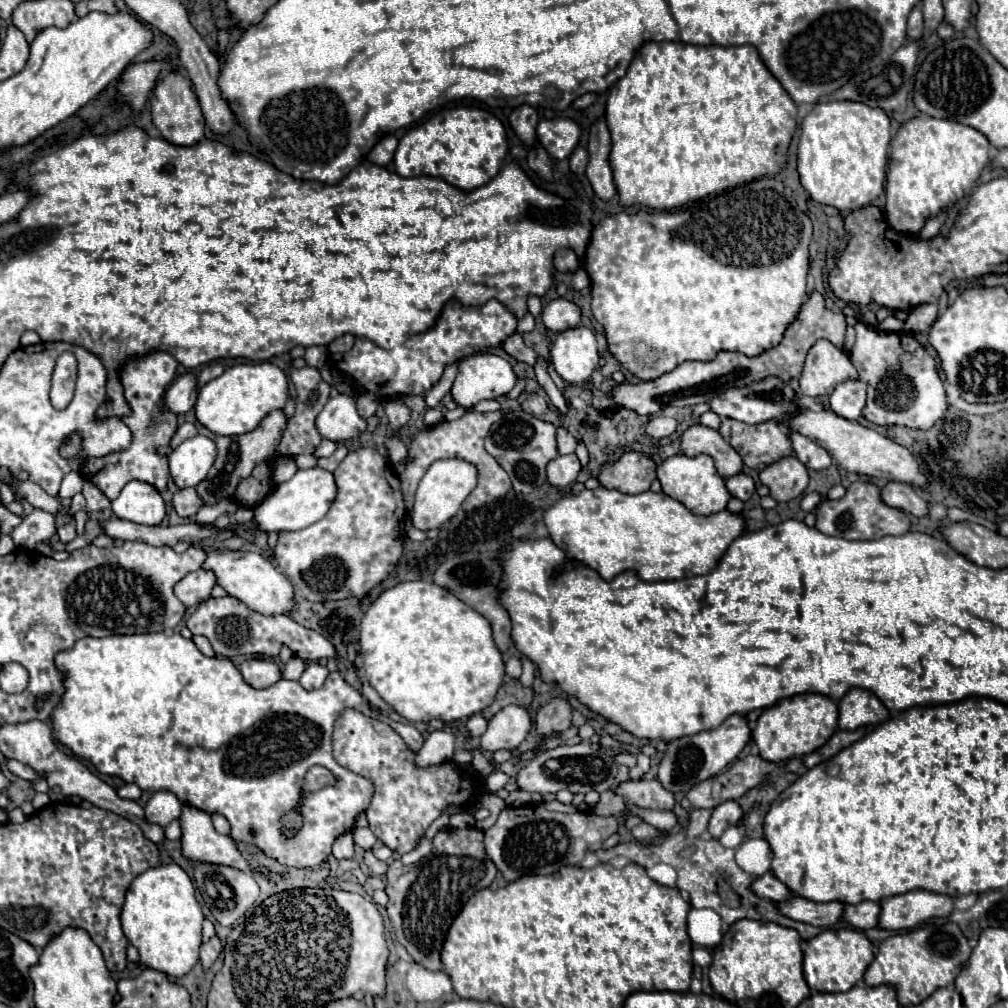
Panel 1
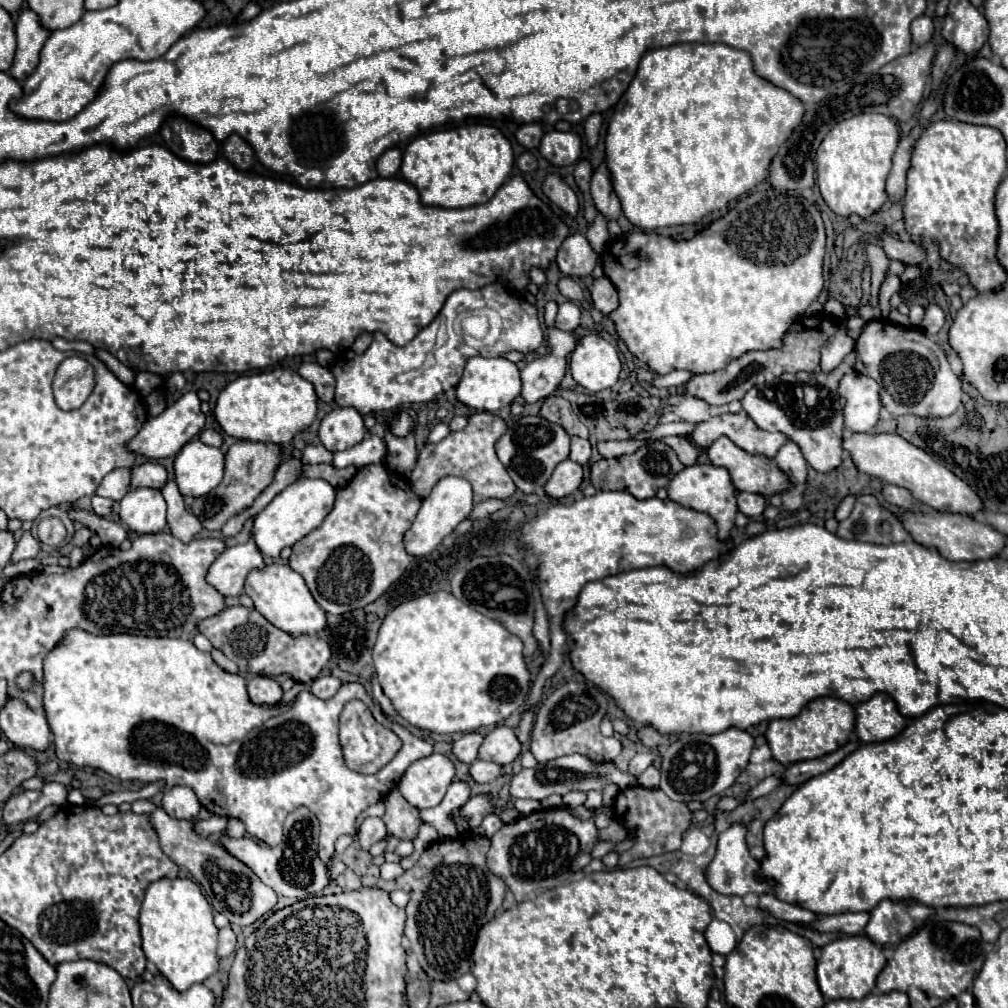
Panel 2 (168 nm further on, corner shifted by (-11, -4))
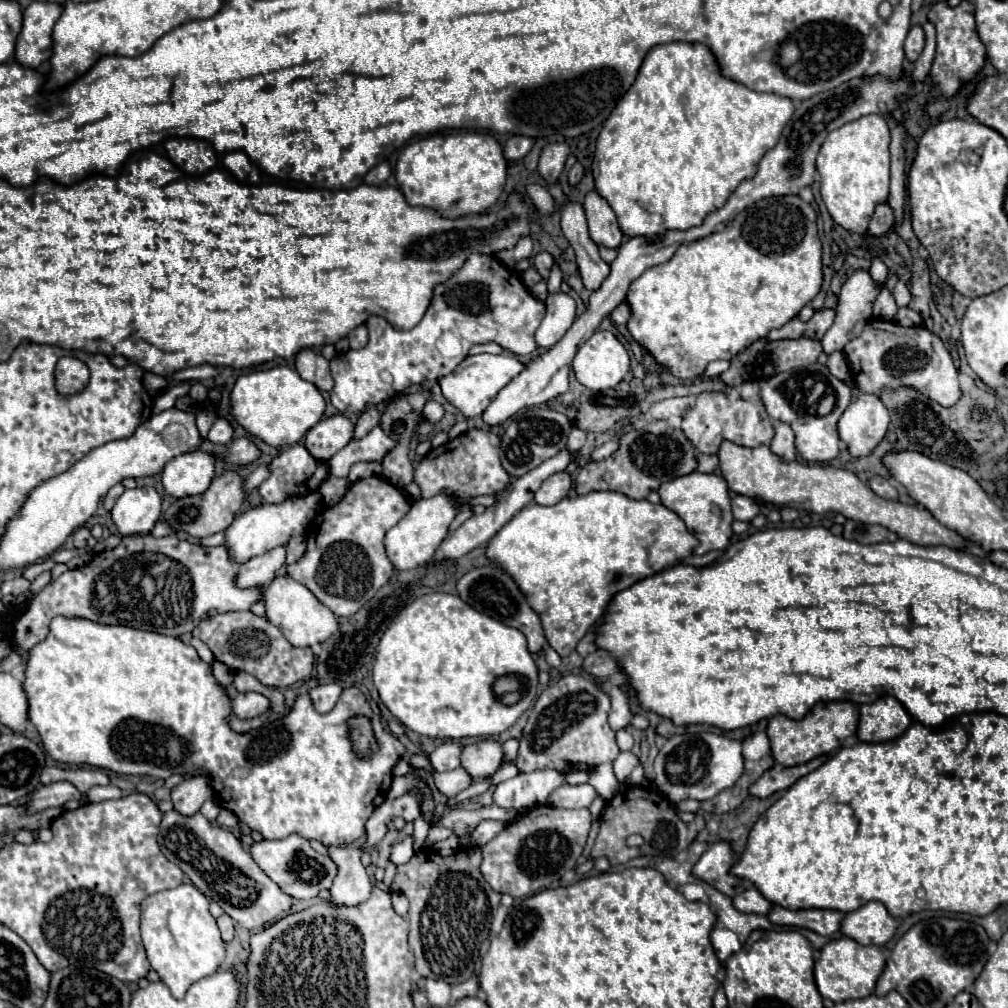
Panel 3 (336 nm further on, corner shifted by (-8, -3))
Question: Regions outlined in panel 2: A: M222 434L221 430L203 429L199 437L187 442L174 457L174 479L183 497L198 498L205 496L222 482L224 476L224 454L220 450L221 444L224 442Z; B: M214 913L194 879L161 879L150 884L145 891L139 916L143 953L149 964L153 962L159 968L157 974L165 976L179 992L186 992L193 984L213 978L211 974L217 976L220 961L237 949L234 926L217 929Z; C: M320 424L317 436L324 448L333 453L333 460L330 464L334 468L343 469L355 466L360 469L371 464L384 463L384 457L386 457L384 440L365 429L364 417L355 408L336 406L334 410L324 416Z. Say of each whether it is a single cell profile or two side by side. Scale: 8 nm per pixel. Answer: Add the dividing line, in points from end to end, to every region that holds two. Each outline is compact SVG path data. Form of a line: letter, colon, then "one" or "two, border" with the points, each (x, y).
A: two, border (197, 439), (208, 444), (219, 448)
B: two, border (218, 929), (217, 955), (221, 959)
C: two, border (368, 432), (357, 443), (333, 453)

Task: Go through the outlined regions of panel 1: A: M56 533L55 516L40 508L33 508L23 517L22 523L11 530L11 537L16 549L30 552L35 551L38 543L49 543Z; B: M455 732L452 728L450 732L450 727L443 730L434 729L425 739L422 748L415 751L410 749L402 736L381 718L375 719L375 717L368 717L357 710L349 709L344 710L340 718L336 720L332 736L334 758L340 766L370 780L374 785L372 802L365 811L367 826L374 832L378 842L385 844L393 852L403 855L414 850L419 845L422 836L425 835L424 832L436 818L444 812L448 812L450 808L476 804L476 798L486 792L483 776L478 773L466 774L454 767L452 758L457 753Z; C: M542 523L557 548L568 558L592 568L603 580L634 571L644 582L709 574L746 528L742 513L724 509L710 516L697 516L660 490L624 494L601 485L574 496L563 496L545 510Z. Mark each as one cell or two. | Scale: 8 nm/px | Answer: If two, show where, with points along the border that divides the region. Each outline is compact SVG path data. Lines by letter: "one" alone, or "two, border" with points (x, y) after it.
A: one
B: two, border (417, 751), (415, 755), (415, 764), (417, 766), (427, 766), (446, 760), (451, 761)
C: one

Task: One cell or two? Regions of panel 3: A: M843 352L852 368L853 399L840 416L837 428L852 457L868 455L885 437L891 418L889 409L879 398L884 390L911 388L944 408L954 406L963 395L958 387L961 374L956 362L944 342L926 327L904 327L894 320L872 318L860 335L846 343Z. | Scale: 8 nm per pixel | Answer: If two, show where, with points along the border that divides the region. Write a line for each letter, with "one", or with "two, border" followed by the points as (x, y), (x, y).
A: two, border (852, 383), (861, 390), (872, 392), (878, 396)

